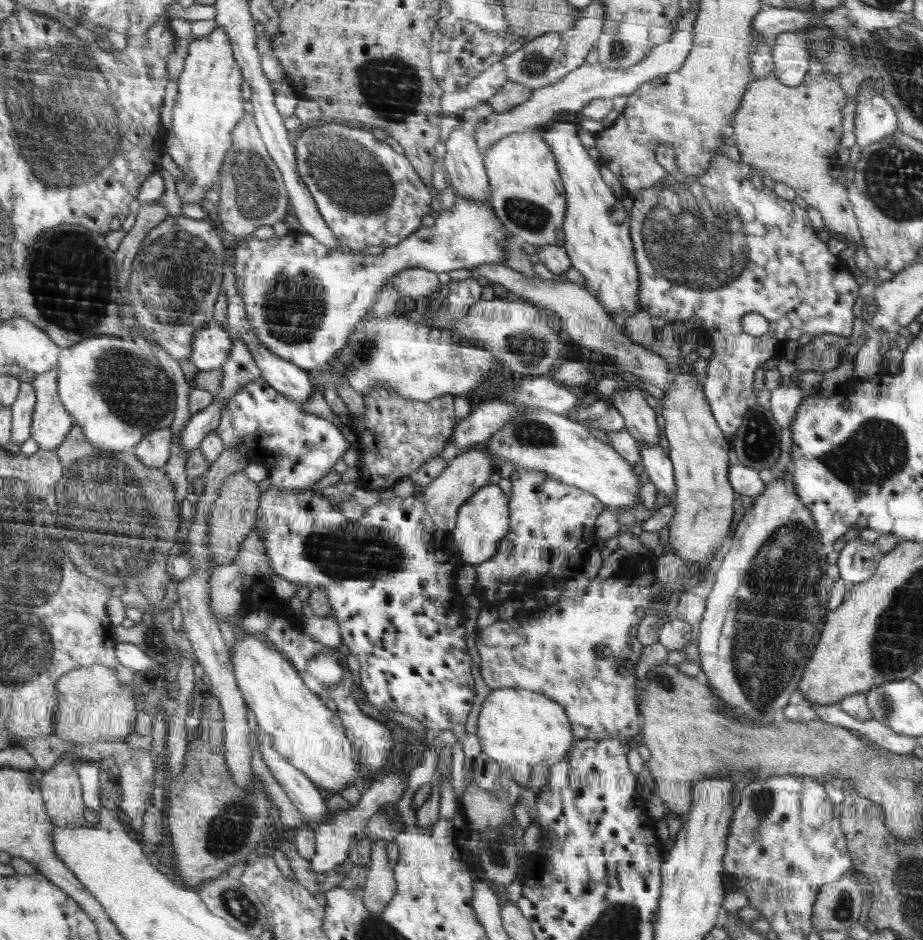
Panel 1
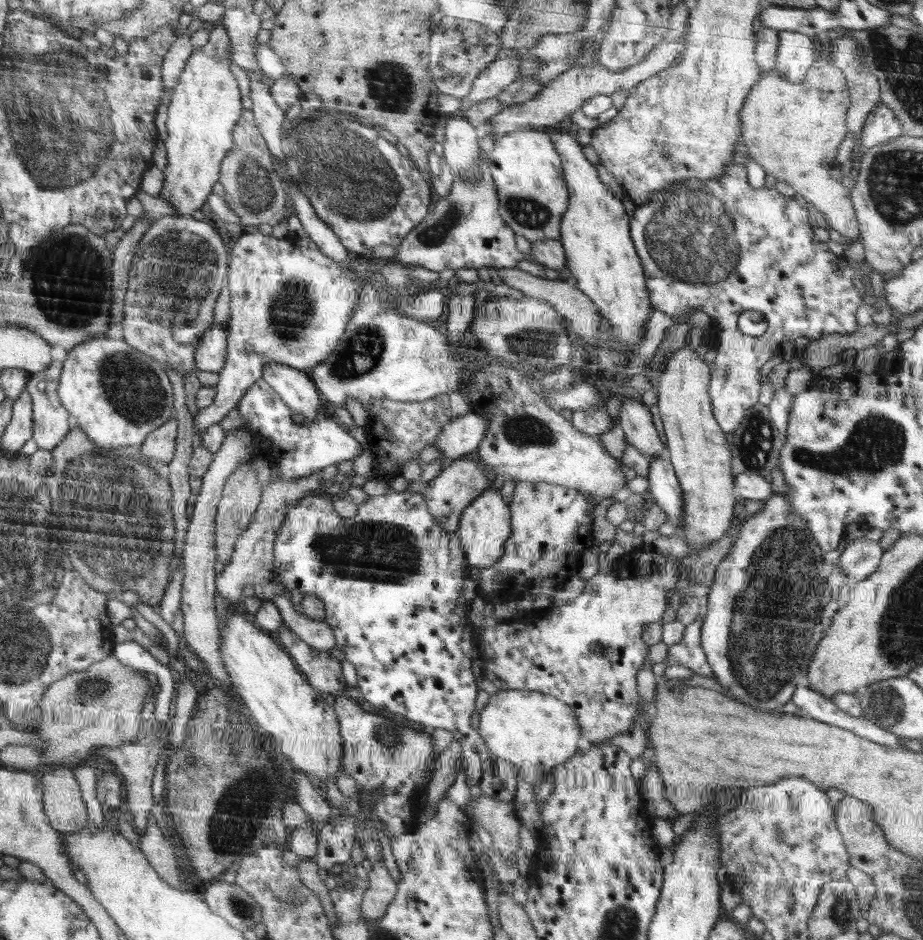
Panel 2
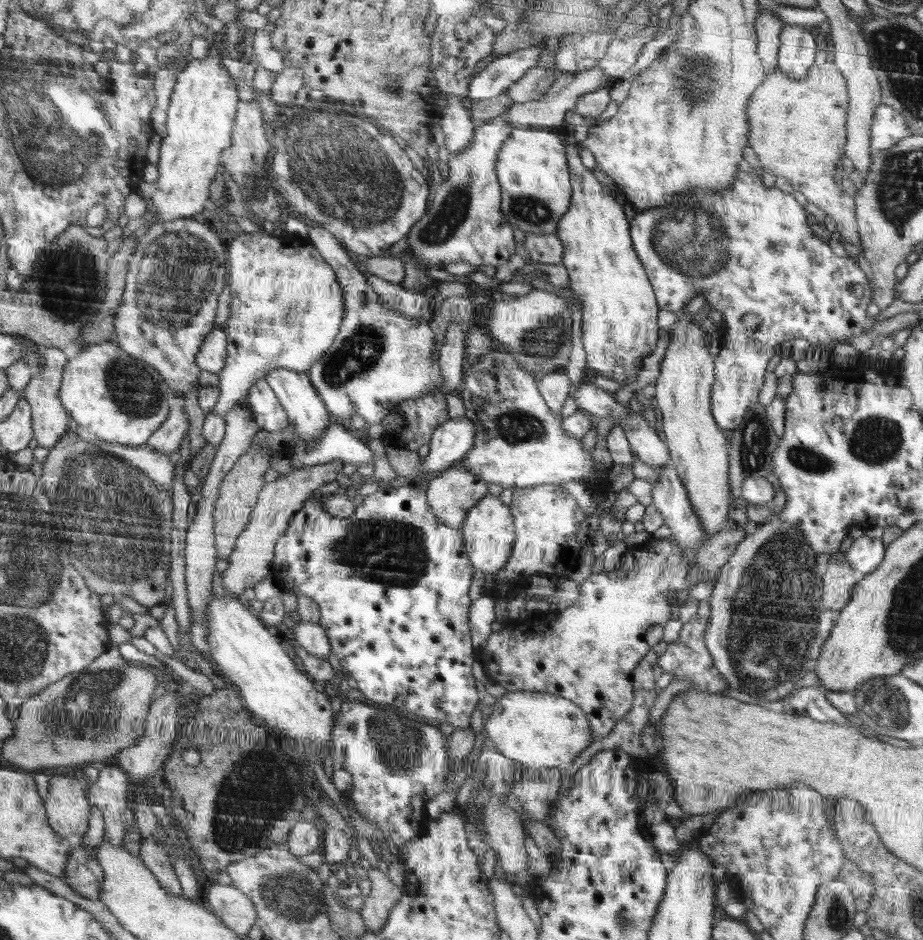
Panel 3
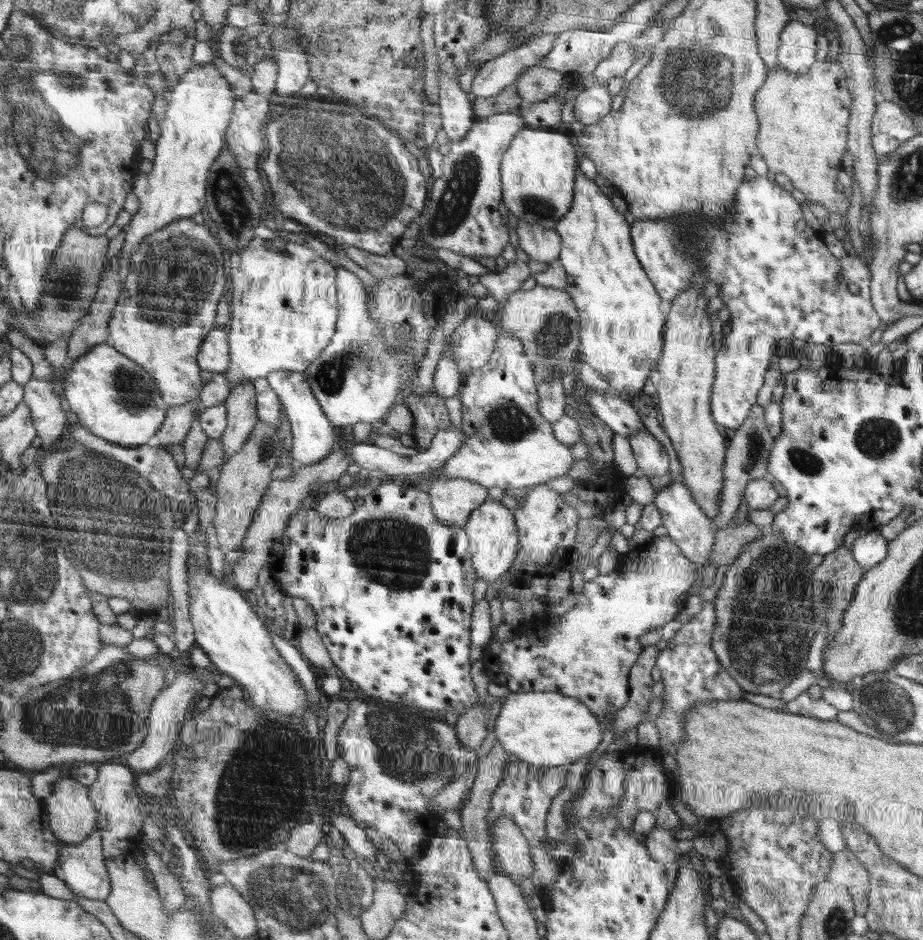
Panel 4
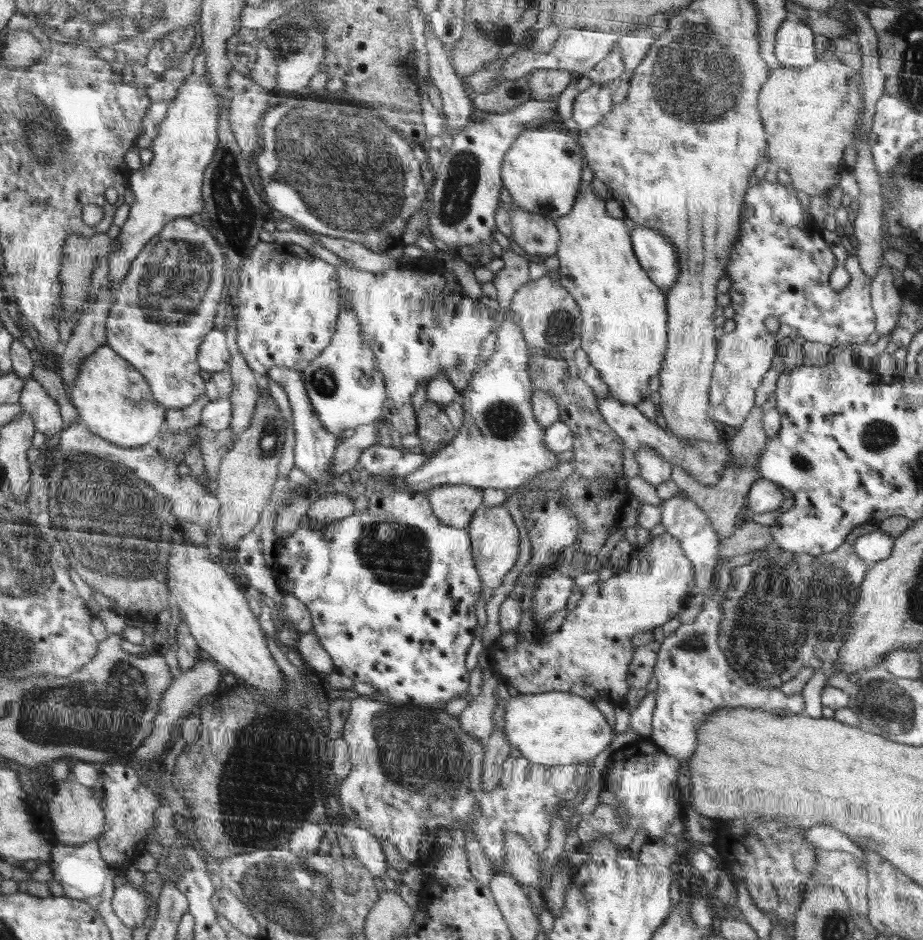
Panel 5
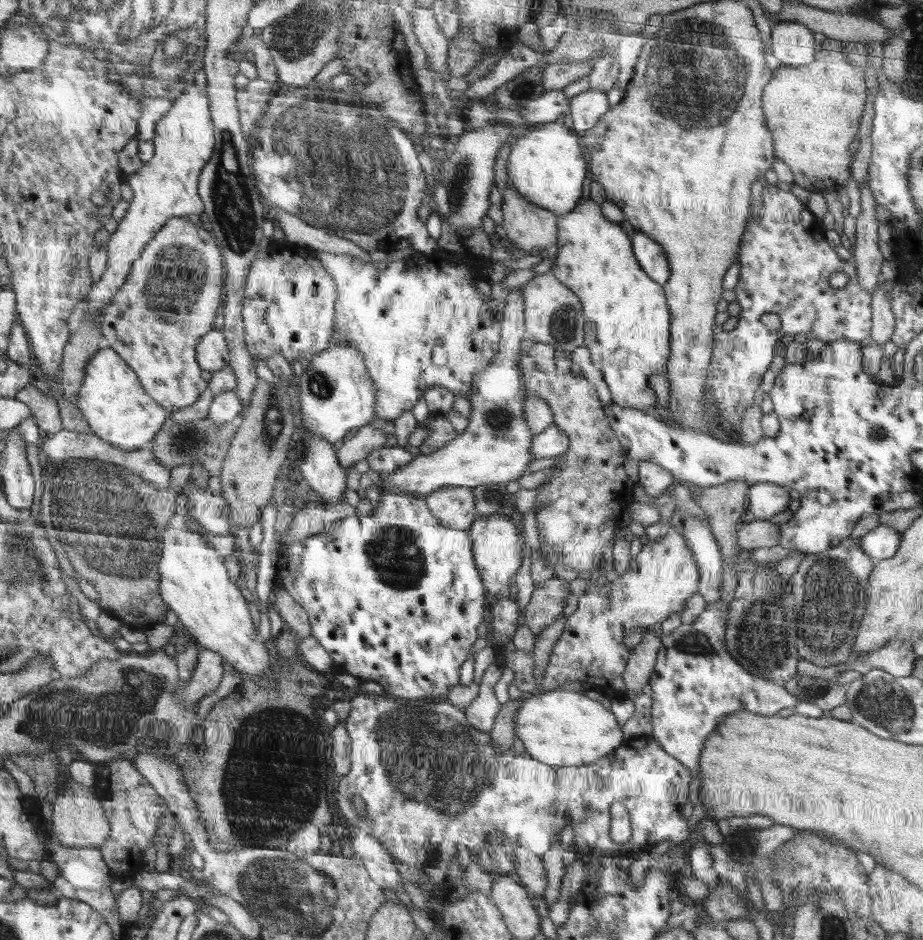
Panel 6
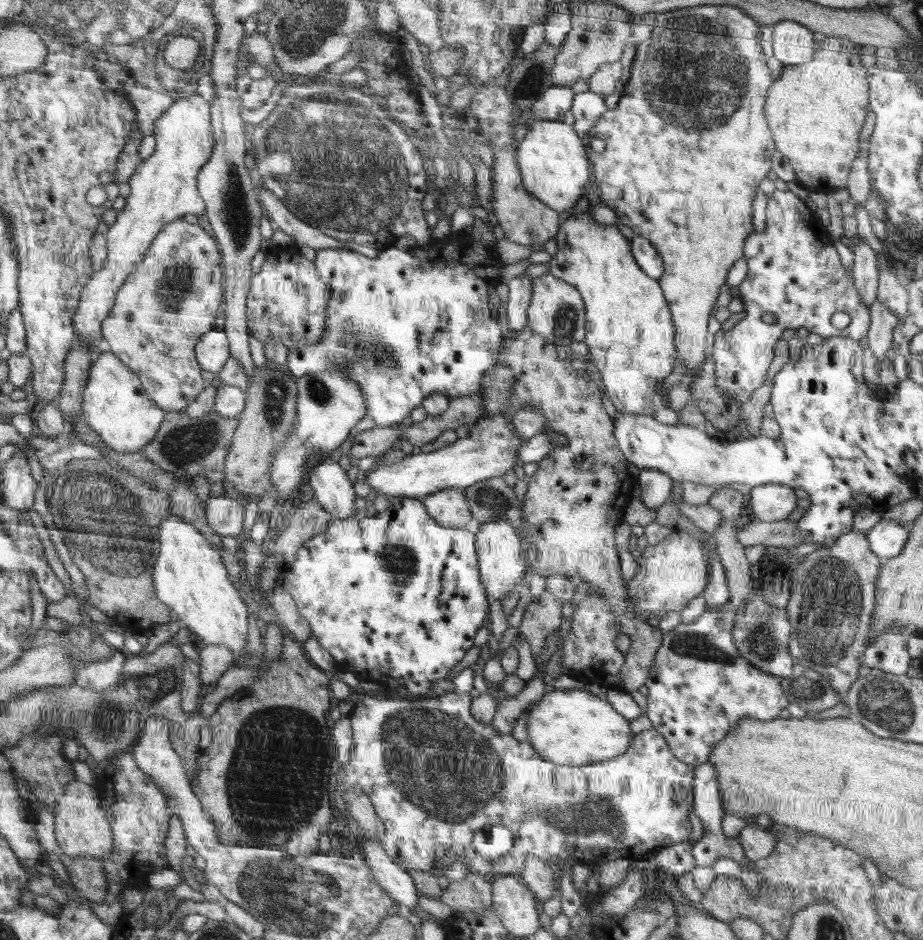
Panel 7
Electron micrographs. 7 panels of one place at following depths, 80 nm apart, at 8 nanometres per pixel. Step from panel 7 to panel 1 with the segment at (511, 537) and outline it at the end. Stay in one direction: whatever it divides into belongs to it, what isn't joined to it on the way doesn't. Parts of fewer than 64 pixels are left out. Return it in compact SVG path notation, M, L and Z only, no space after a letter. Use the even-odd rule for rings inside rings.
M494 480L474 495L465 506L462 506L457 516L457 526L454 532L454 545L462 556L463 563L478 565L492 559L502 547L503 536L508 533L508 496L502 492Z

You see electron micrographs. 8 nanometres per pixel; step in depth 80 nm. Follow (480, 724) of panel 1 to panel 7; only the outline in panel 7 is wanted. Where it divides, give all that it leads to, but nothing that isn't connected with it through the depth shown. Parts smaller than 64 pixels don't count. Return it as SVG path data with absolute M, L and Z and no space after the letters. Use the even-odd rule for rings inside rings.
M549 689L541 699L528 706L525 712L527 741L533 745L546 761L561 766L583 766L591 763L602 762L624 755L632 744L634 734L630 724L624 716L620 715L608 702L600 700L597 695L588 694L586 689Z

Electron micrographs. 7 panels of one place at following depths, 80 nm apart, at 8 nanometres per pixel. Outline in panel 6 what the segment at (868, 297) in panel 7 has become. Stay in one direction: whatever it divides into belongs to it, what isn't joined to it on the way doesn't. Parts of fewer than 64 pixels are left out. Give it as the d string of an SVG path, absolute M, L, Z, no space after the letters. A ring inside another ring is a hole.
M868 174L868 185L862 185L859 188L860 196L861 196L861 214L856 217L856 242L852 246L853 258L852 261L857 270L858 284L860 284L860 288L862 290L866 290L866 292L872 294L874 290L876 290L879 282L881 281L881 273L880 268L882 268L882 262L884 262L884 258L882 257L882 253L880 252L880 248L878 247L878 227L882 222L878 221L876 217L876 199L874 193L871 191L869 185L869 174Z

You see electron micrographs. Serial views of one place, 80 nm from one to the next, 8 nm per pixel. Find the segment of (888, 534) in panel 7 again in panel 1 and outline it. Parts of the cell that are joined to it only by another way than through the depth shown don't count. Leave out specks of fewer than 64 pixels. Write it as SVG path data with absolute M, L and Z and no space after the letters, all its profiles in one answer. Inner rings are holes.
M861 538L852 539L838 554L838 574L850 584L864 582L873 575L882 556L875 543Z

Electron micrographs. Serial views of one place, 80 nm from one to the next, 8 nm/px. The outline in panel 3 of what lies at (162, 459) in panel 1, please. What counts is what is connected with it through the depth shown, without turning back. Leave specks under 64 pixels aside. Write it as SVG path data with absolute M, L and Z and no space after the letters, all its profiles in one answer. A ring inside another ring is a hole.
M176 404L170 411L169 418L153 432L147 445L155 448L160 454L174 457L186 432L188 432L188 416L181 404Z

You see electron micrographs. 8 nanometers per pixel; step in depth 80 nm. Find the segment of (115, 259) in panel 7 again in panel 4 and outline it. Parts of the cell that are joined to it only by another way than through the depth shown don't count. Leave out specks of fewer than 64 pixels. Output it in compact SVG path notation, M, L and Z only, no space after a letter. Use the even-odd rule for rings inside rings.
M208 62L204 66L193 65L180 78L180 82L171 88L171 92L168 94L168 105L165 109L164 120L159 123L161 133L154 148L156 155L154 156L152 170L148 174L140 172L135 177L135 183L133 184L132 191L139 198L140 208L136 214L132 215L130 225L124 227L126 229L126 239L121 253L118 255L123 264L127 264L129 256L136 251L137 246L146 235L150 235L178 219L190 218L205 209L208 171L218 159L218 155L222 153L234 108L234 96L230 92L230 86L228 86L226 78L222 78L220 72L212 66L212 62Z

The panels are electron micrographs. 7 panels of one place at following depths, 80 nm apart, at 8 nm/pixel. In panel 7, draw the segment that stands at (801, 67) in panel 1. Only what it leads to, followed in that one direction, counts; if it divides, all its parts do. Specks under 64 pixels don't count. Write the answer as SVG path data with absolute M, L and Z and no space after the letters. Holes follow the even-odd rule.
M784 20L771 26L774 57L784 66L811 62L814 51L814 34L806 26Z

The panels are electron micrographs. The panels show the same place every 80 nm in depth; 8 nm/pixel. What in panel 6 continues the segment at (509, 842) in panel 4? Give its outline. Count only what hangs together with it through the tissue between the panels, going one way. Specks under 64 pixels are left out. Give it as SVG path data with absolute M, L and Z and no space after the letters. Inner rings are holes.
M516 844L516 847L516 864L512 874L518 875L522 884L525 884L526 888L530 888L536 896L543 897L547 878L541 857L520 844Z

